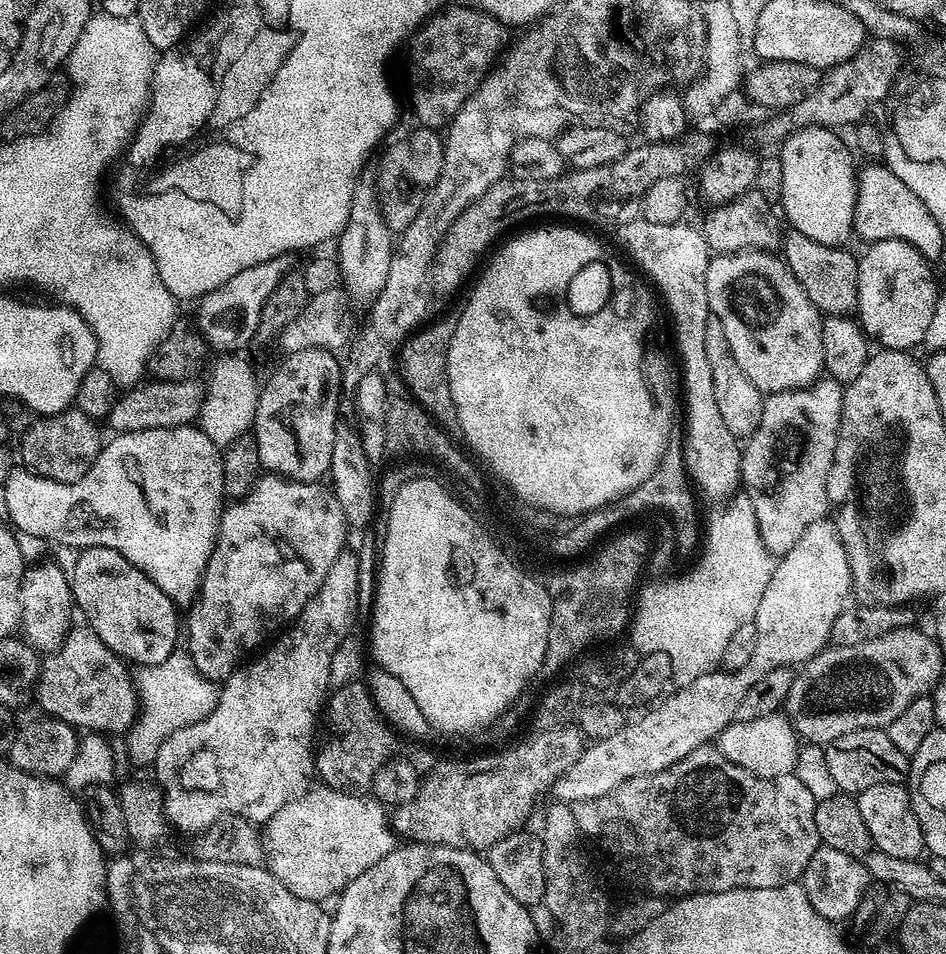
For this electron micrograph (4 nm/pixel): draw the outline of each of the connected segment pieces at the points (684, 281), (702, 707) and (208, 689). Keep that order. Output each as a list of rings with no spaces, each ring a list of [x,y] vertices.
[[[642,218],[629,219],[627,222],[621,223],[619,227],[621,242],[624,243],[626,247],[628,247],[629,254],[632,255],[634,259],[636,259],[637,266],[645,272],[643,275],[647,277],[647,279],[651,281],[653,285],[656,283],[657,286],[660,287],[660,292],[662,295],[664,295],[664,300],[666,303],[668,303],[669,310],[672,311],[672,328],[674,331],[676,331],[676,348],[678,351],[680,351],[680,364],[682,367],[684,367],[684,400],[682,396],[682,404],[683,407],[684,404],[686,407],[688,407],[688,428],[685,427],[683,429],[684,461],[688,467],[689,477],[693,485],[695,485],[699,491],[701,488],[701,490],[704,491],[706,495],[708,495],[707,499],[709,501],[714,501],[716,498],[727,498],[728,494],[732,491],[732,488],[735,488],[736,490],[742,488],[742,481],[740,479],[740,471],[742,470],[742,458],[740,457],[742,444],[737,436],[730,434],[730,429],[726,427],[726,422],[722,419],[722,414],[718,410],[718,401],[714,398],[714,378],[710,374],[710,361],[706,359],[706,322],[708,321],[710,315],[708,311],[708,295],[706,294],[706,270],[708,269],[708,261],[710,259],[710,249],[705,233],[701,231],[701,229],[699,232],[698,229],[691,228],[691,226],[688,225],[688,222],[681,222],[679,224],[659,224],[658,222],[646,222]]]
[[[825,518],[812,524],[806,534],[794,546],[794,550],[779,557],[773,567],[772,577],[766,586],[766,594],[762,594],[762,602],[758,602],[755,626],[758,639],[754,645],[754,654],[742,670],[726,672],[717,670],[698,678],[694,682],[669,691],[659,702],[653,703],[641,720],[625,723],[619,732],[614,733],[614,787],[630,778],[638,778],[646,774],[654,774],[658,770],[666,770],[674,762],[686,758],[690,750],[711,745],[719,737],[720,731],[736,720],[736,711],[742,698],[756,685],[761,678],[766,678],[770,670],[779,668],[791,669],[792,664],[803,666],[824,651],[829,643],[834,618],[845,611],[844,599],[849,599],[852,591],[852,575],[848,570],[846,552],[836,537],[836,525],[831,519]]]
[[[177,650],[170,654],[170,658],[166,658],[166,662],[161,664],[145,664],[137,667],[134,672],[134,696],[138,701],[138,711],[135,713],[134,719],[127,729],[128,735],[128,756],[137,764],[138,767],[144,768],[155,765],[156,755],[160,747],[168,736],[174,735],[178,731],[182,731],[192,724],[205,720],[212,713],[218,703],[218,688],[213,681],[207,679],[198,670],[198,666],[194,664],[191,656],[187,651]]]

